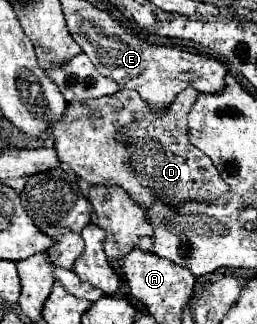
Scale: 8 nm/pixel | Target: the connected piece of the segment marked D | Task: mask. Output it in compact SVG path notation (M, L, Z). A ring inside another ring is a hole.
M184 89L162 117L152 115L150 107L140 99L136 91L116 91L114 95L94 101L70 101L64 119L60 119L56 127L52 127L58 159L66 163L78 177L86 179L92 185L100 181L120 185L140 207L150 207L154 205L154 201L164 201L176 207L176 203L182 203L186 199L202 201L210 197L220 197L228 193L228 185L220 181L220 175L212 161L188 141L186 117L192 103L196 101L196 95L196 89Z

